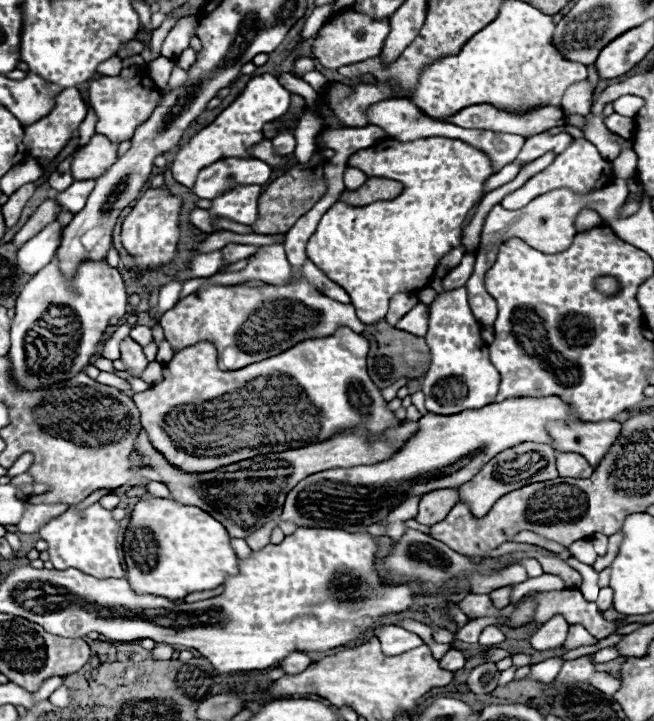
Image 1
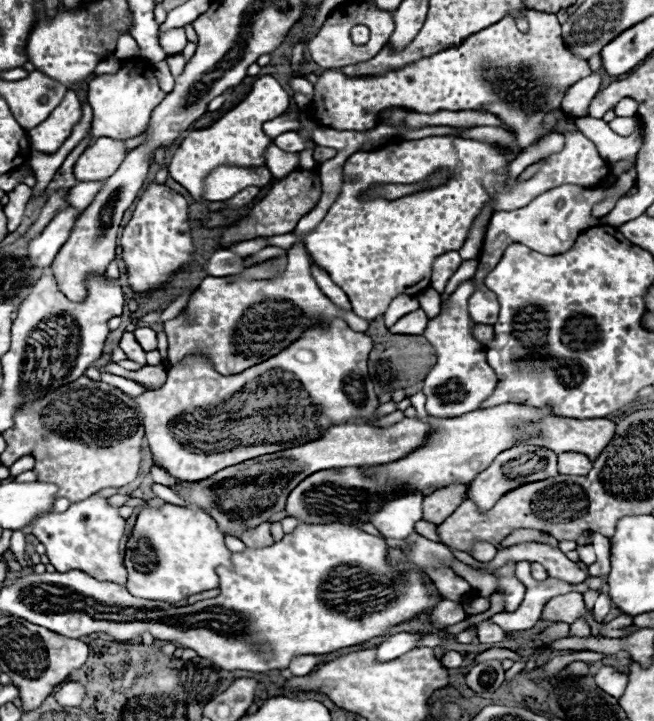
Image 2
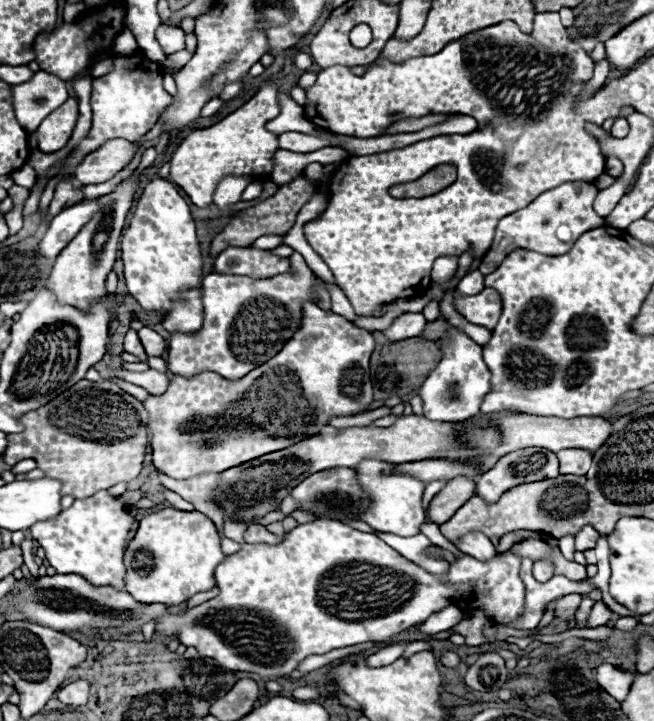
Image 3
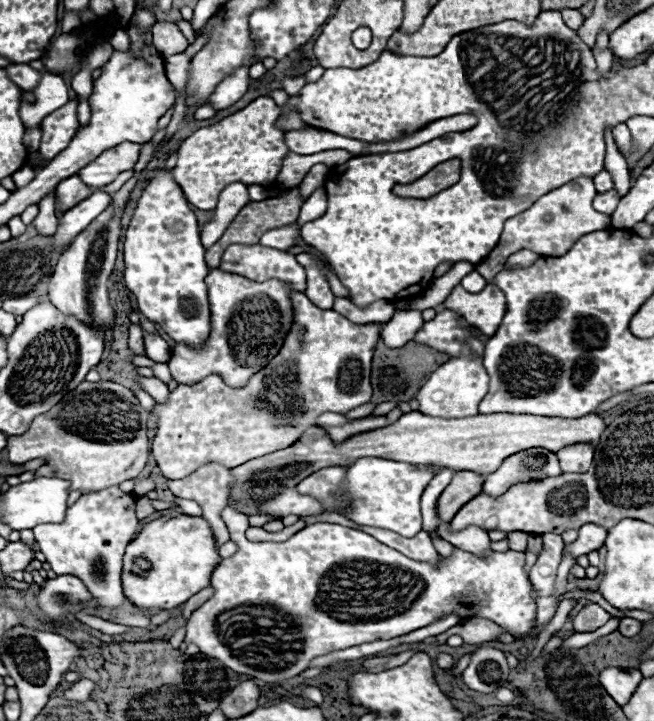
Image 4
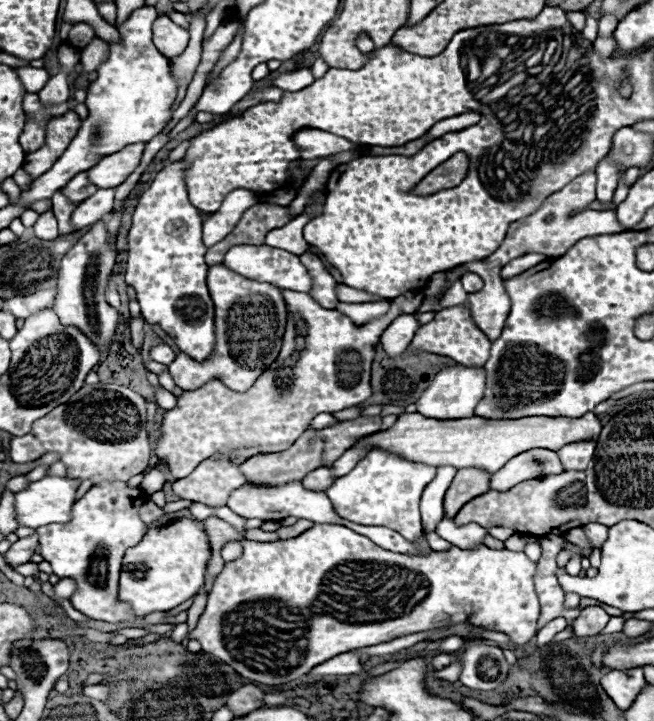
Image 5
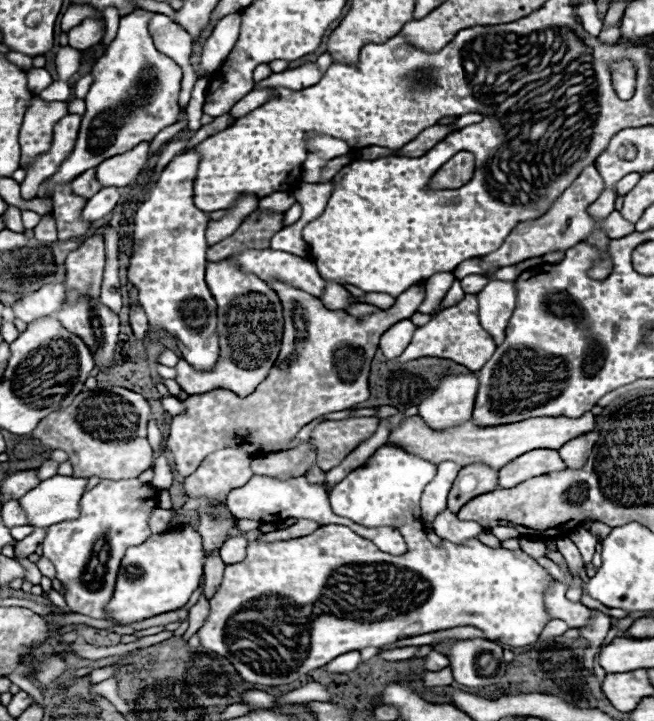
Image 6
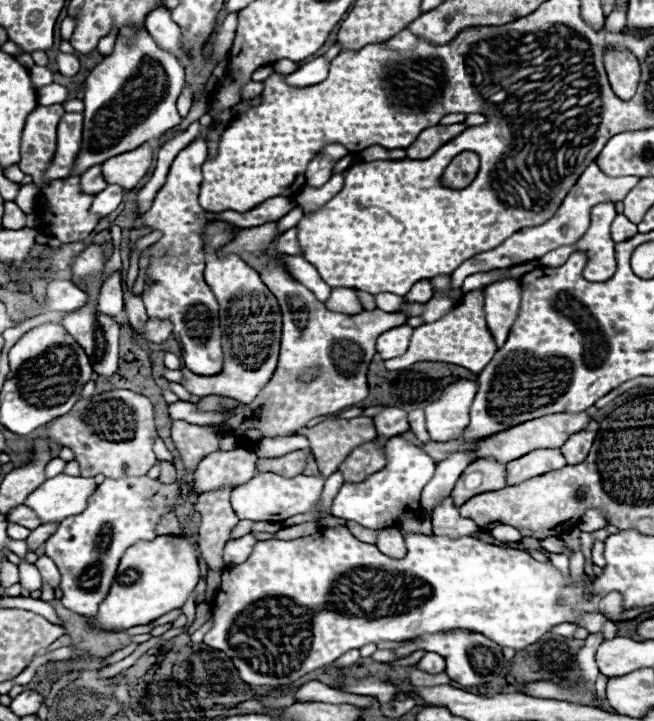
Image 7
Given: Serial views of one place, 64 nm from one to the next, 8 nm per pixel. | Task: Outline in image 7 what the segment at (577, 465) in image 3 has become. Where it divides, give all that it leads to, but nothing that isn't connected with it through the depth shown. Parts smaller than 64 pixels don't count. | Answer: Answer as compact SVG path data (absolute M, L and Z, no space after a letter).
M592 420L586 430L578 432L578 436L570 436L570 440L560 448L570 466L580 464L588 456L588 452L592 448L592 442L596 438L596 432L598 432L598 422Z

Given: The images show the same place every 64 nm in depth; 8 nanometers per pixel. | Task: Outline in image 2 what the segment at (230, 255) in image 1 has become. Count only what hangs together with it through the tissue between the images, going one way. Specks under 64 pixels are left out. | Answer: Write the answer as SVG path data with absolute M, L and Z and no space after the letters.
M258 238L258 240L248 240L248 242L232 244L232 246L228 246L228 250L234 252L234 254L238 254L238 256L250 256L250 254L256 254L258 250L262 250L262 248L266 248L266 246L268 246L268 244L266 244L262 238Z

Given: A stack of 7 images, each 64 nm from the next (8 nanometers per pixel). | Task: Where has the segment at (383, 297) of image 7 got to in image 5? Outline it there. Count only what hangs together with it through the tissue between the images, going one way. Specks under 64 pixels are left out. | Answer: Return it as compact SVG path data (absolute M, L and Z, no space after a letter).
M336 284L336 296L340 302L376 302L376 300L384 300L384 298L376 298L376 296L370 296L366 292L358 292L358 290L352 290L344 284Z

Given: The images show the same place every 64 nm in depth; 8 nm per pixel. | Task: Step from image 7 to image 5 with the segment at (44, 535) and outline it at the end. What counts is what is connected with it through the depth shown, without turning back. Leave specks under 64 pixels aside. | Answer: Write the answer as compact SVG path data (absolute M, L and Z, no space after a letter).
M36 534L30 536L30 538L20 538L20 540L14 542L14 544L10 546L10 550L8 550L6 554L2 554L2 556L4 556L4 560L6 560L8 566L16 568L16 566L20 566L20 564L30 562L32 554L36 552L36 546L38 546L38 536L36 536Z

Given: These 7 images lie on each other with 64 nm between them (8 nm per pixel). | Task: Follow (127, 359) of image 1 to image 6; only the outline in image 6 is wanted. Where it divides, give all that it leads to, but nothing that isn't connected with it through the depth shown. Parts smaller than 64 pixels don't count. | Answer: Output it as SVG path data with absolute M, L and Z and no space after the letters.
M142 308L130 310L130 326L134 330L136 340L144 340L146 332L148 332L148 320L146 320L146 314L142 312Z

